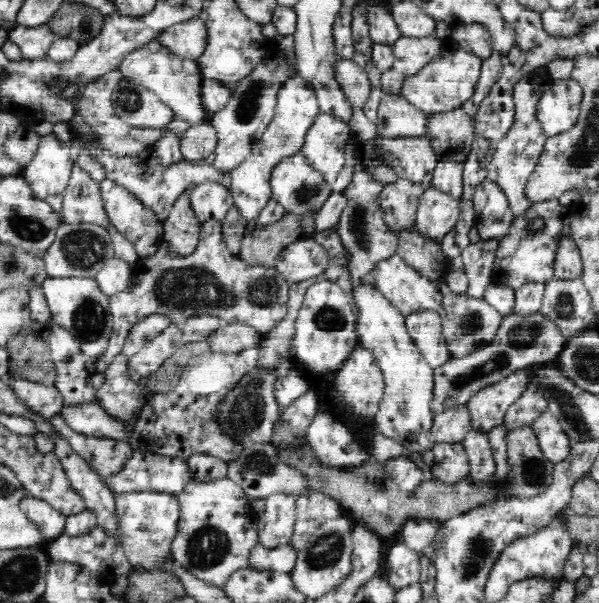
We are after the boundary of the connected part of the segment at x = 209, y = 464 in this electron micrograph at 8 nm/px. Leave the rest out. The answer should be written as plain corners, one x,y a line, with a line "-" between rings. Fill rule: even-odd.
197,453
185,460
190,482
213,482
227,477
227,460
213,453

